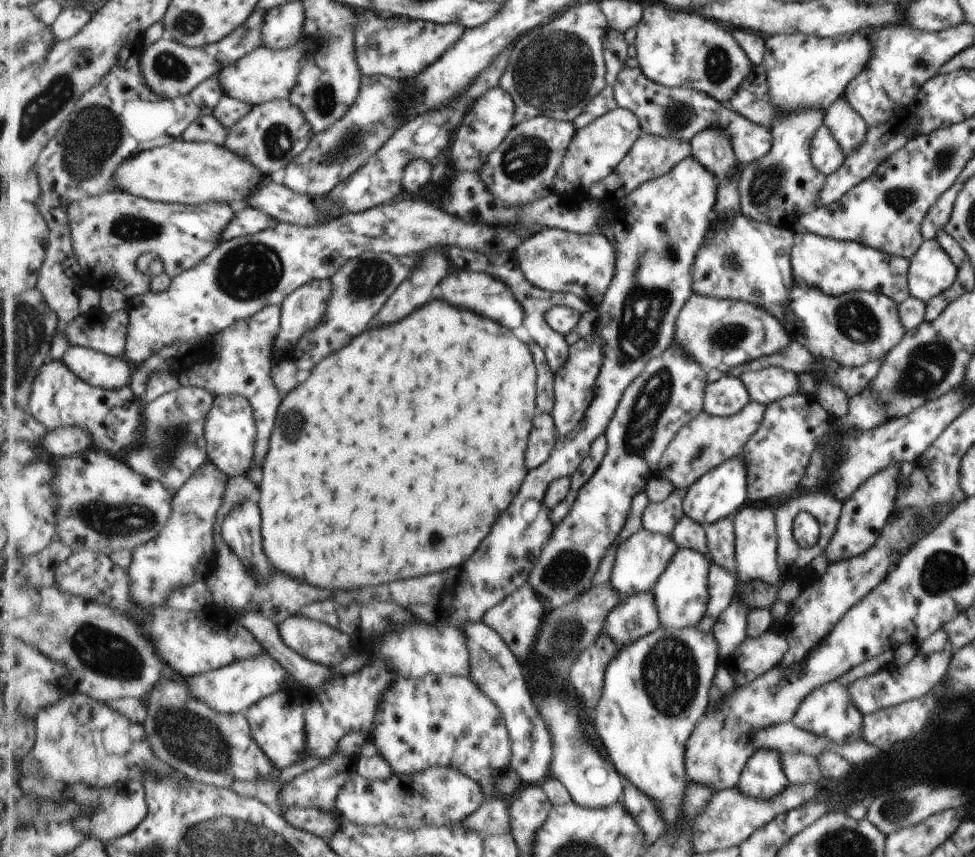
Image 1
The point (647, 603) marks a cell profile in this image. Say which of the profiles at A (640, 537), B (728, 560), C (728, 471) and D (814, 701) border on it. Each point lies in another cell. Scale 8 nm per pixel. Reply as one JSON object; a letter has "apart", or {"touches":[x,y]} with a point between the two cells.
{"A":{"touches":[637,593]},"B":"apart","C":"apart","D":"apart"}

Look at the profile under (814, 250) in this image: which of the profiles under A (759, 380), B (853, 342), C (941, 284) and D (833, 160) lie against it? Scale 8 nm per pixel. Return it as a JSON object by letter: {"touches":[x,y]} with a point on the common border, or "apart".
{"A":"apart","B":{"touches":[847,292]},"C":{"touches":[906,277]},"D":"apart"}

